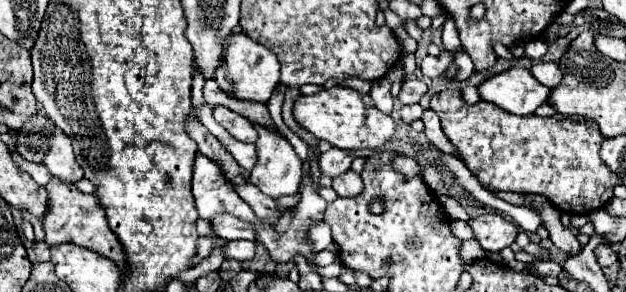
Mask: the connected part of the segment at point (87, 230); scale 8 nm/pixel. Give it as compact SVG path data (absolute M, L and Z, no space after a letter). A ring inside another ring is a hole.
M51 181L47 191L49 191L49 197L51 197L49 213L45 215L45 221L43 221L43 229L47 233L47 243L49 245L73 243L73 245L91 249L97 255L111 259L123 273L129 273L125 251L123 251L117 235L111 231L107 217L105 217L105 211L101 209L97 197L77 191L75 185L61 185L61 181Z

